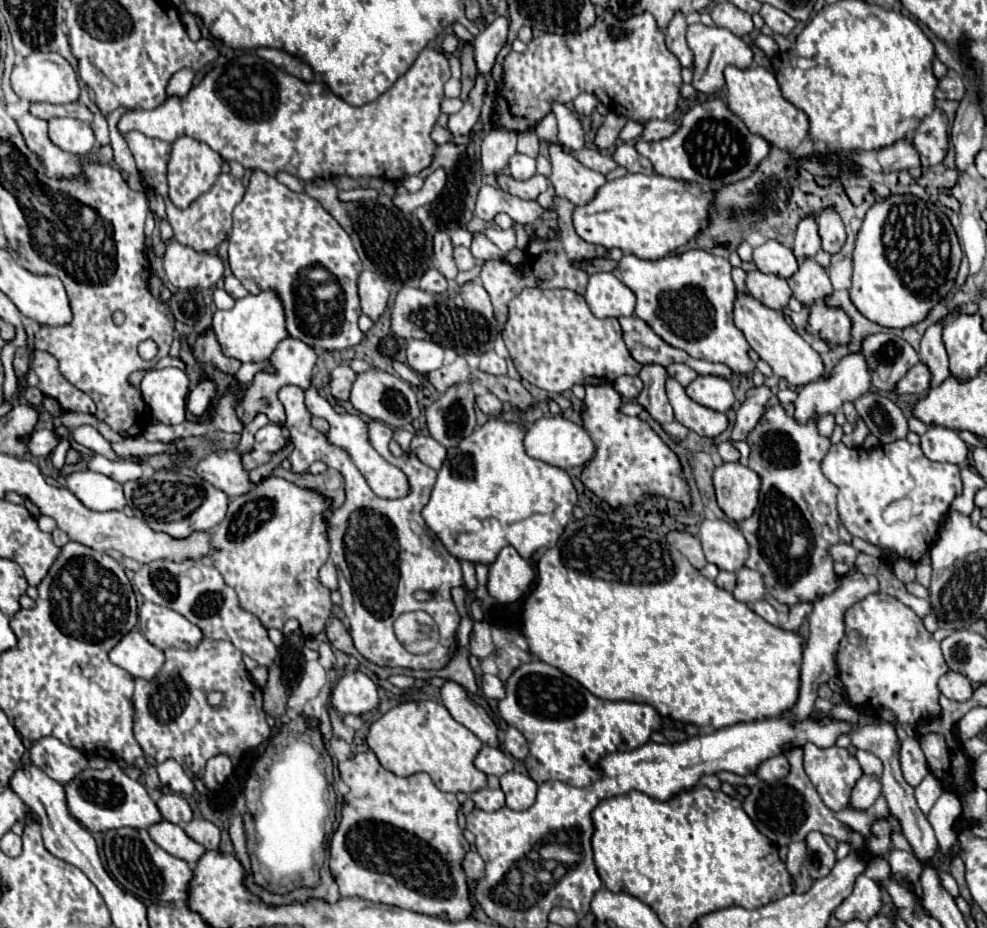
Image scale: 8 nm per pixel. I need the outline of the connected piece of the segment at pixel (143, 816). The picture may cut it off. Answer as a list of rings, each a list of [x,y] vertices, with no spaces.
[[[111,761],[101,771],[87,767],[79,775],[75,775],[65,785],[65,797],[73,819],[77,819],[91,833],[101,833],[101,831],[121,829],[121,827],[143,829],[161,821],[161,813],[155,801],[149,797],[145,785],[141,781],[127,777],[115,761]]]

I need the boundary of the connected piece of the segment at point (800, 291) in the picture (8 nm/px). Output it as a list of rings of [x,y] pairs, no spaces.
[[[803,259],[799,271],[789,279],[789,287],[803,305],[811,305],[833,291],[825,267],[821,267],[815,259]]]

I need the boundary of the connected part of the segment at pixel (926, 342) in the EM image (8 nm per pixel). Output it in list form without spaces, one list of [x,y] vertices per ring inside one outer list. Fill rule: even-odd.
[[[955,313],[943,317],[943,319],[937,321],[937,323],[933,323],[933,325],[925,331],[925,335],[923,335],[923,339],[921,339],[919,357],[921,357],[921,361],[931,369],[931,373],[933,373],[931,387],[941,385],[941,383],[949,377],[949,357],[947,357],[945,343],[943,343],[943,339],[941,339],[941,335],[943,335],[945,323],[949,323],[953,317],[955,317]]]

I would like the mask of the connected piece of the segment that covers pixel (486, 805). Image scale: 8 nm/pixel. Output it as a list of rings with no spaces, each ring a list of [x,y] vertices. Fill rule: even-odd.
[[[479,789],[475,793],[469,795],[473,801],[475,801],[475,807],[477,809],[483,809],[483,811],[497,811],[505,805],[505,795],[501,789]]]

